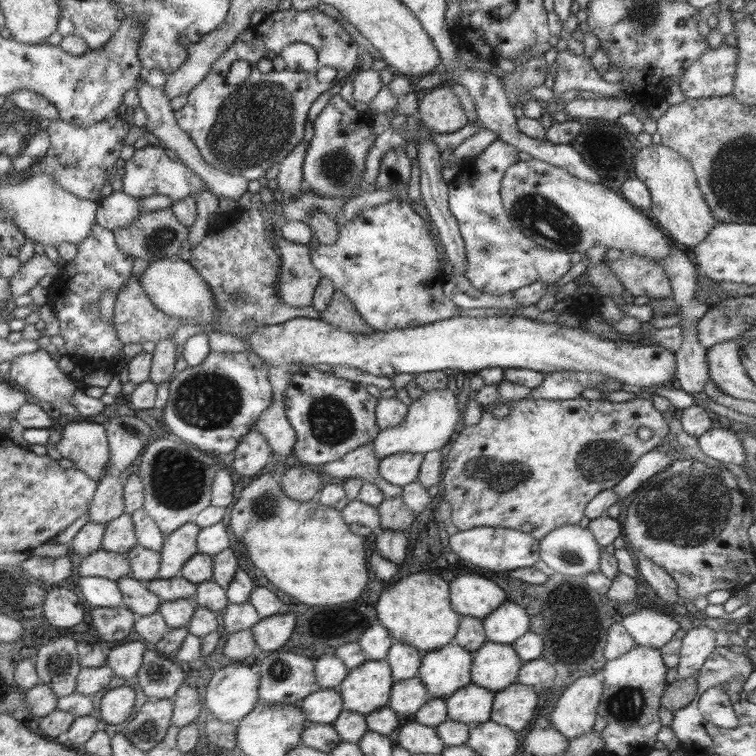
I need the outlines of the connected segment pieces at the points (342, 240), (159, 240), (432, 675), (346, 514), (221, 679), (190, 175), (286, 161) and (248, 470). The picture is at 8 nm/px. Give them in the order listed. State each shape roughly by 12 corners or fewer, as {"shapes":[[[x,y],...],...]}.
{"shapes":[[[405,198],[309,254],[374,331],[460,317]],[[170,208],[112,230],[116,246],[148,263],[178,258],[188,228]],[[455,642],[422,654],[417,670],[444,701],[471,683],[472,653]],[[350,500],[340,510],[351,533],[367,537],[380,526],[376,507]],[[233,661],[205,684],[204,706],[237,723],[258,703],[254,666]],[[164,147],[135,149],[122,191],[196,198],[203,180]],[[299,142],[278,163],[282,200],[299,196],[307,143]],[[249,430],[233,449],[233,470],[257,477],[274,464],[265,436]]]}

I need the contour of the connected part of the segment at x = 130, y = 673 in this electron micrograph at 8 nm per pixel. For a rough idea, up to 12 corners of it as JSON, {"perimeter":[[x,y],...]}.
{"perimeter":[[140,640],[115,644],[106,665],[115,676],[134,680],[143,662]]}

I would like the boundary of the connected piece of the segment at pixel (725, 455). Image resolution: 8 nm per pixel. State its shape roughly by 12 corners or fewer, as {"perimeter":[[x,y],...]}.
{"perimeter":[[712,426],[699,438],[700,451],[723,464],[745,463],[736,434]]}

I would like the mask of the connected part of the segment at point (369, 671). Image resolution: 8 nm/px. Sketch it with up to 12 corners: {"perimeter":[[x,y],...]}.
{"perimeter":[[386,659],[348,670],[337,691],[344,709],[366,715],[388,704]]}

